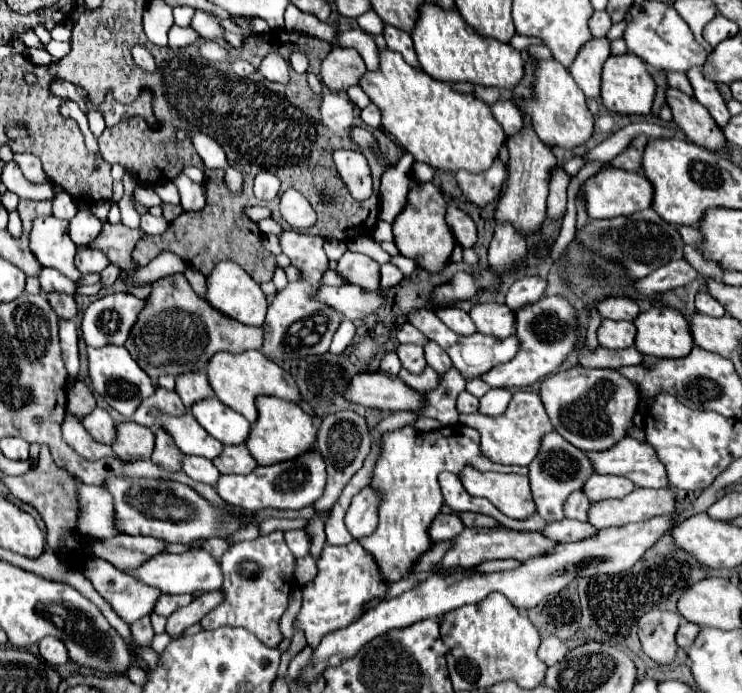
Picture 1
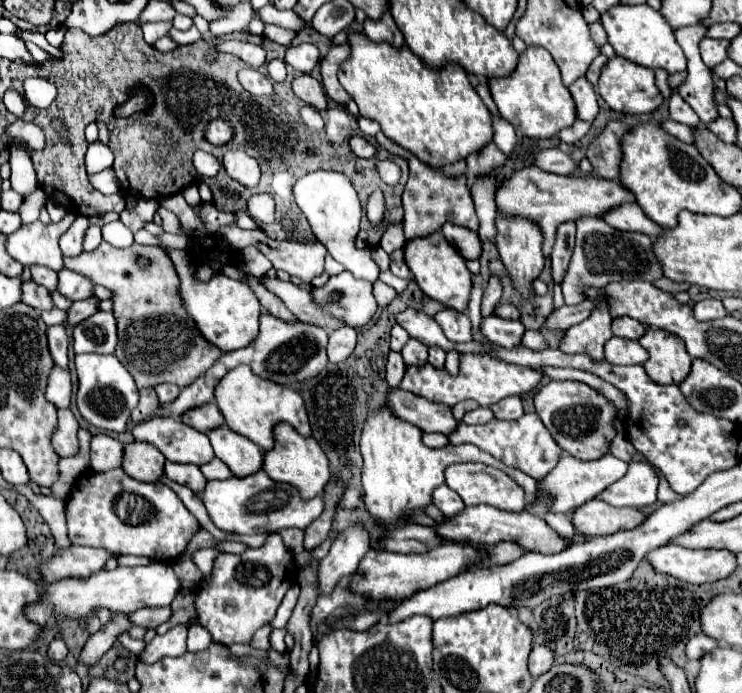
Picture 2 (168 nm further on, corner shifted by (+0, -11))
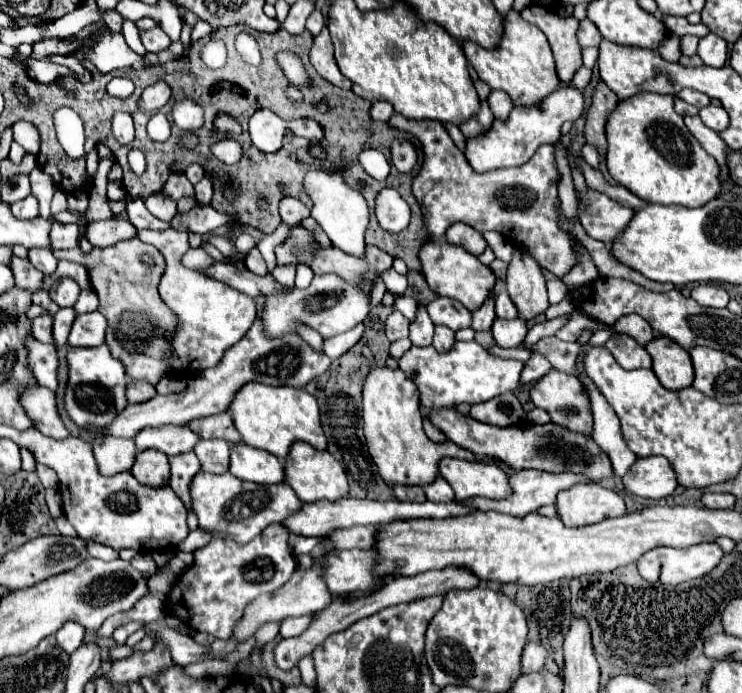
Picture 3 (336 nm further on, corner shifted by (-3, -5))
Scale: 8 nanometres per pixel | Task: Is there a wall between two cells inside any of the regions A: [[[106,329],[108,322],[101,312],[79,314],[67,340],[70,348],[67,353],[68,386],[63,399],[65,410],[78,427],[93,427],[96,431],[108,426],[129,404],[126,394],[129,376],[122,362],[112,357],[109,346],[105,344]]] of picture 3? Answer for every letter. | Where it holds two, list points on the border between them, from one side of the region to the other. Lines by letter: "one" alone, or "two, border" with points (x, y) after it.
A: two, border (104, 344), (91, 347), (70, 347)

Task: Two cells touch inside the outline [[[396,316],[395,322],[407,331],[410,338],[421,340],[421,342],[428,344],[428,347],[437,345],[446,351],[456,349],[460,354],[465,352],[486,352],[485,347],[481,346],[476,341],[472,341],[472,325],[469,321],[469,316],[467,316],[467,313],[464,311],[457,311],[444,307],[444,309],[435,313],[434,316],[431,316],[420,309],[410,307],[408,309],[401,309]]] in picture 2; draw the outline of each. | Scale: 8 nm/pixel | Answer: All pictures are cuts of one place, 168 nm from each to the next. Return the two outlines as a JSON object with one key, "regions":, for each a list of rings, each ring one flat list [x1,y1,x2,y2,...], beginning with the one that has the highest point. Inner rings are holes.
{"regions":[[[413,307,401,309,396,316,395,322,407,331,410,338,421,340,421,342,428,344,428,347,437,345,446,351,456,349,460,354,465,352,486,352,486,348,476,341,465,343,451,342,451,340,443,334,443,330,437,325,437,322,435,322,432,316,420,309]],[[444,307,432,318,451,342,465,343,472,341,472,325,469,316,464,311]]]}

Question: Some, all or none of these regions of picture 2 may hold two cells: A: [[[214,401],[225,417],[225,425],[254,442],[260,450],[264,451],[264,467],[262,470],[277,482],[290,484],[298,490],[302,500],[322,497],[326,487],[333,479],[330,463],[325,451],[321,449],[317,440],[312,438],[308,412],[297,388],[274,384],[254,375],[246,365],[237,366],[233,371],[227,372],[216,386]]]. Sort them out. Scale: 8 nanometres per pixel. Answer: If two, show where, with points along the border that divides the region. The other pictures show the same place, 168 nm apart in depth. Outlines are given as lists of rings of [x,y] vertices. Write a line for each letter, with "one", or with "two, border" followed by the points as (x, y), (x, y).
A: two, border (311, 437), (302, 435), (288, 423), (280, 422), (273, 429), (272, 447), (264, 451)

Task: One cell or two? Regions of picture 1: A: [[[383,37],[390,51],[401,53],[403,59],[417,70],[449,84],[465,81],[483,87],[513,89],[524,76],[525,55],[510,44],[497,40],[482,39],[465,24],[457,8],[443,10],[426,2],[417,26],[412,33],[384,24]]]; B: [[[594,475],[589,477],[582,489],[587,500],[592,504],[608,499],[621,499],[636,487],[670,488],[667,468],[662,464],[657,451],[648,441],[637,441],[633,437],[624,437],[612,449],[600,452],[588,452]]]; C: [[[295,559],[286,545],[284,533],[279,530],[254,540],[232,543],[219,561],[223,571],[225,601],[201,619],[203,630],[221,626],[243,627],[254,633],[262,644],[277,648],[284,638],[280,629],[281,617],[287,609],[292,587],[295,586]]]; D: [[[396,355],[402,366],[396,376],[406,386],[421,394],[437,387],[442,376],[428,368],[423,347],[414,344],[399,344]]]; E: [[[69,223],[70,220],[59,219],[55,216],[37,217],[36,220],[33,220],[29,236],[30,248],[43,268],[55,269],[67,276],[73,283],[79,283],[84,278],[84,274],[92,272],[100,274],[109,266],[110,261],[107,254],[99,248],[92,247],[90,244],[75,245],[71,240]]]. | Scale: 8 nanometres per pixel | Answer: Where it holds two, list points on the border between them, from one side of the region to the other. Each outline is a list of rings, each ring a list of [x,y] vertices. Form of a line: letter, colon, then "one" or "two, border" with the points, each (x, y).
A: two, border (411, 34), (410, 37), (422, 69)
B: two, border (594, 472), (622, 475), (636, 486)
C: one
D: two, border (402, 368), (413, 373), (427, 368)
E: two, border (78, 246), (73, 258), (76, 267), (83, 274)

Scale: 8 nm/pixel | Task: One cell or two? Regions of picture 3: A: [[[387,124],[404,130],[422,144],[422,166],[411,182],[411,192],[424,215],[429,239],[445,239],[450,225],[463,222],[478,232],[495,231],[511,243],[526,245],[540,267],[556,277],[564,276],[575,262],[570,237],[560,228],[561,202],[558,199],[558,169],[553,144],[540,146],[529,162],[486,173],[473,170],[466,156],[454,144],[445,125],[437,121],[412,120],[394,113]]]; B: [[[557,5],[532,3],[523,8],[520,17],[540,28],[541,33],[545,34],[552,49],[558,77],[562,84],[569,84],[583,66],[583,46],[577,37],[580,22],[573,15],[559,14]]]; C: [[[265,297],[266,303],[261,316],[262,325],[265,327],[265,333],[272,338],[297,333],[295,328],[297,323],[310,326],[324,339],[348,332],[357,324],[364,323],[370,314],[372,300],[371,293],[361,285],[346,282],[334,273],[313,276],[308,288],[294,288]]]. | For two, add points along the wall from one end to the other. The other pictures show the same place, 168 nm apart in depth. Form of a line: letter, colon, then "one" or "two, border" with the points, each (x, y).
A: one
B: one
C: one

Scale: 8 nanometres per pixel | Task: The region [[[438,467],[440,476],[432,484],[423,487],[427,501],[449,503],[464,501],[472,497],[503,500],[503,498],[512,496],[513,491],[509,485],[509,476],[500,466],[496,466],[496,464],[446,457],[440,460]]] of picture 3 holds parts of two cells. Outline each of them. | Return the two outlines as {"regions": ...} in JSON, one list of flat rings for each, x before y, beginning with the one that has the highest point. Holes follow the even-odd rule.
{"regions":[[[446,457,438,467,440,477,454,489,456,501,472,497,503,500,512,496,509,476,496,464]],[[438,476,435,482,423,487,426,499,430,502,449,503,455,502,456,496,454,489,446,482,445,478]]]}

